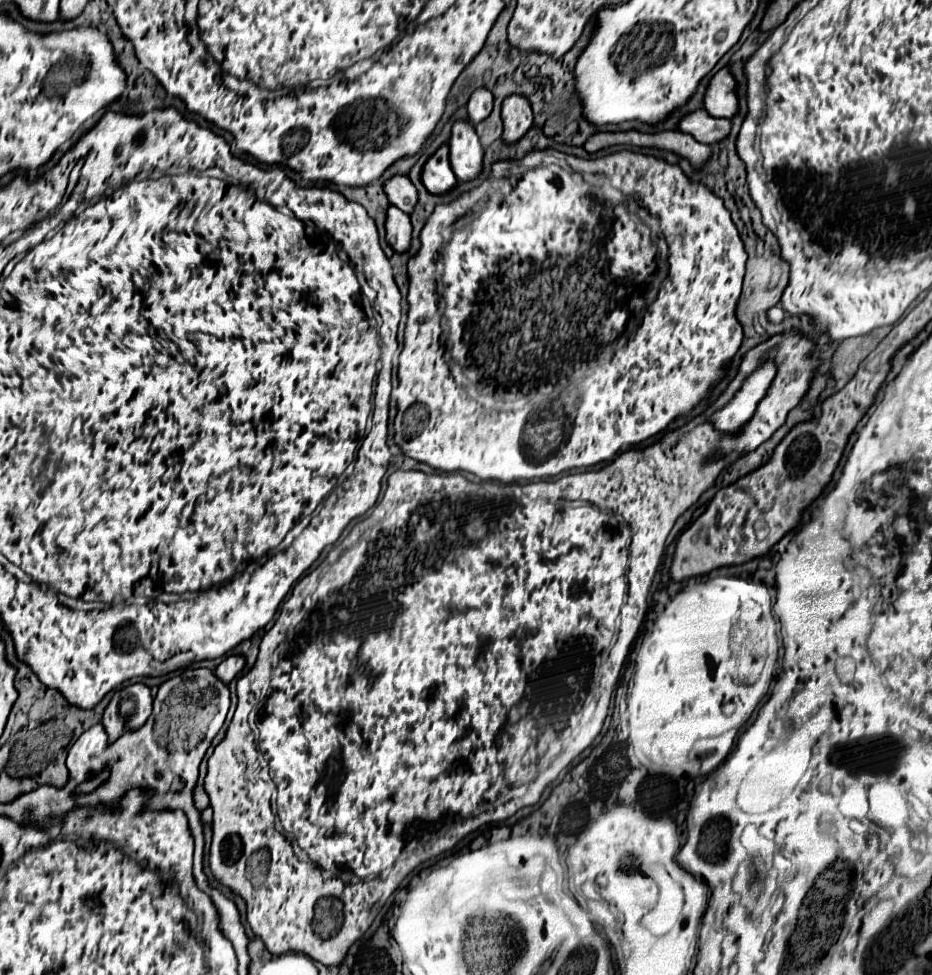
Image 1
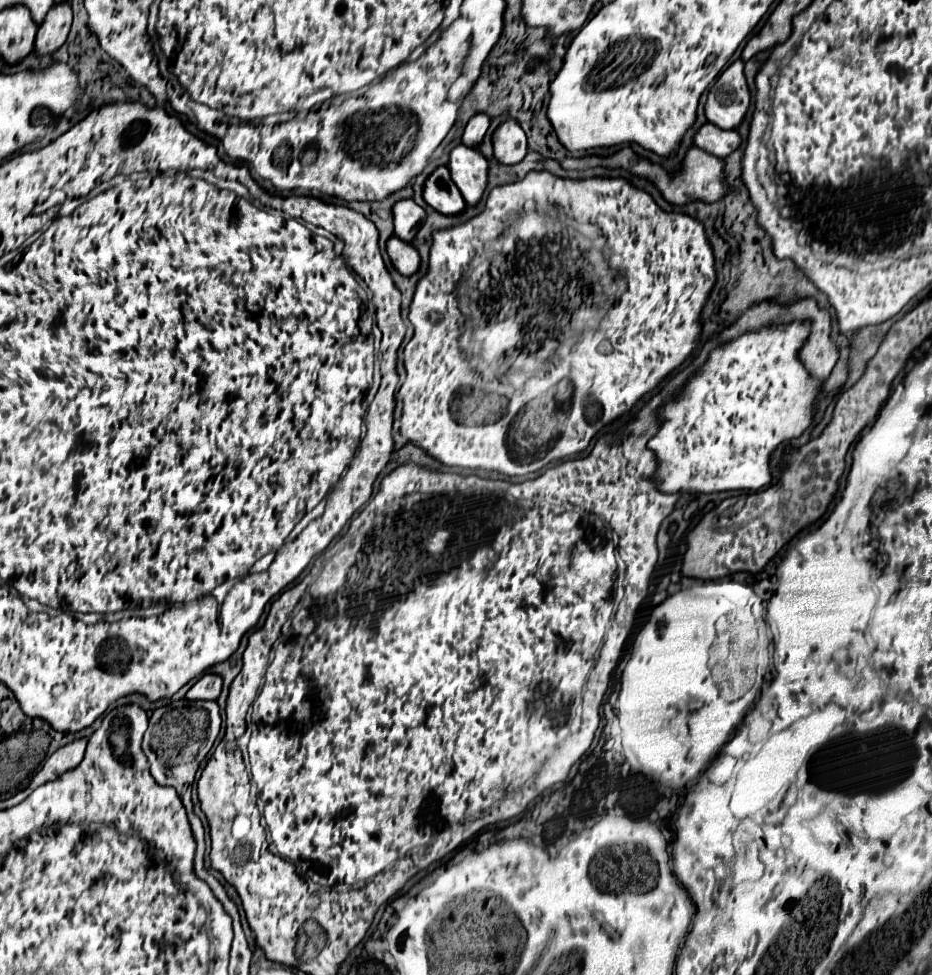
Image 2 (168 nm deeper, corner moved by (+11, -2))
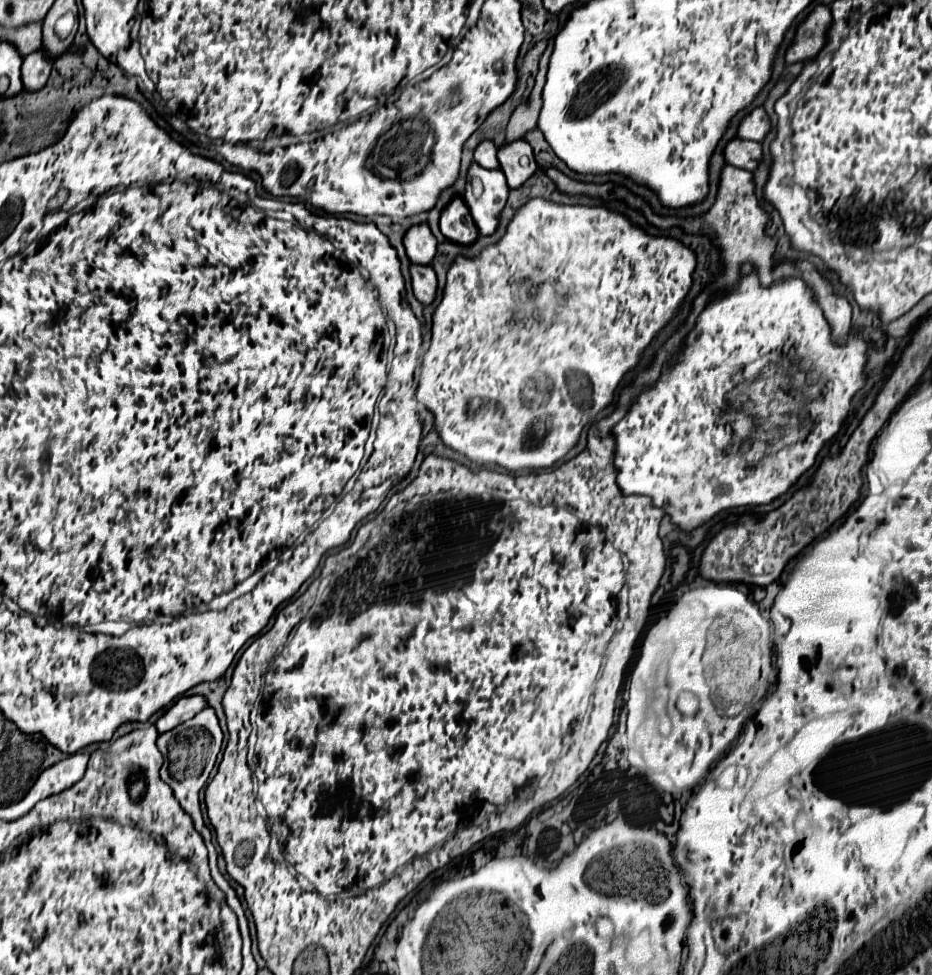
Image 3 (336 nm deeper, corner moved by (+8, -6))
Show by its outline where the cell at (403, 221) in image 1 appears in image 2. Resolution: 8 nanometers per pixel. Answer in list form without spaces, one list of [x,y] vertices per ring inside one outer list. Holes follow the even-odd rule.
[[[395,235],[389,237],[389,241],[387,241],[387,255],[389,255],[393,267],[405,277],[413,275],[419,269],[419,255],[417,255],[417,251],[409,243],[401,241]]]

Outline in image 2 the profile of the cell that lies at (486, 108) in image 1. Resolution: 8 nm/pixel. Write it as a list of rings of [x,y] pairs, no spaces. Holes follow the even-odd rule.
[[[475,113],[475,115],[469,119],[467,127],[465,127],[463,143],[469,145],[469,147],[477,147],[477,145],[481,143],[481,139],[483,139],[487,127],[489,127],[489,117],[487,117],[485,113]]]

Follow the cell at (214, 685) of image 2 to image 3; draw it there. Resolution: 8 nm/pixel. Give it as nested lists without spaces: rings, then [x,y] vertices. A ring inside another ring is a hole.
[[[182,697],[178,699],[168,711],[164,711],[164,715],[156,721],[156,729],[158,733],[166,733],[170,729],[174,729],[176,725],[192,719],[196,713],[200,713],[206,707],[206,701],[202,701],[202,697]]]

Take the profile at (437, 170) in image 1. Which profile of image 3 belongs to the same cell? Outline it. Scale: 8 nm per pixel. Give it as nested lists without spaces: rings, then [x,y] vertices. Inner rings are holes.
[[[454,197],[450,205],[442,211],[440,231],[448,241],[458,245],[472,245],[476,241],[478,227],[474,225],[474,219],[460,197]]]

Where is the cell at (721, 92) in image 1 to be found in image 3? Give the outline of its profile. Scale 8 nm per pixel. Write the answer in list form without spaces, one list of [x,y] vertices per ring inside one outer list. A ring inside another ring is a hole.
[[[756,107],[750,115],[746,115],[738,129],[738,135],[750,141],[762,141],[768,133],[770,133],[770,119],[762,107]]]

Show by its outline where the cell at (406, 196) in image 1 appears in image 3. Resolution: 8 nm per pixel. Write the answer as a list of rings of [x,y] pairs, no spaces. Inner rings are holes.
[[[418,225],[406,233],[404,247],[414,265],[432,265],[436,255],[436,237],[428,225]]]

